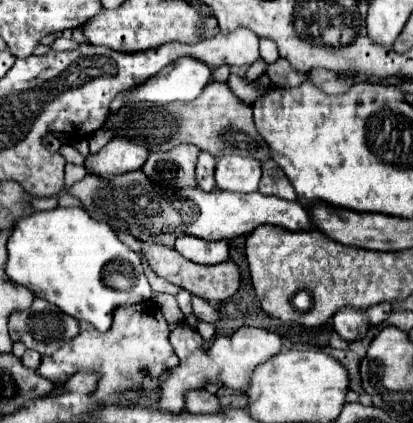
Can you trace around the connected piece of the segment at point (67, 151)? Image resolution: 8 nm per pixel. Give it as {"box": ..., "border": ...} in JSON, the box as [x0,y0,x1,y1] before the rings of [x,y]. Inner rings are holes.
{"box":[60,144,84,164],"border":[[[64,144],[64,146],[60,148],[60,154],[66,158],[66,162],[72,162],[72,164],[84,164],[84,156],[82,156],[76,148],[72,148],[72,146],[68,146],[68,144]]]}

